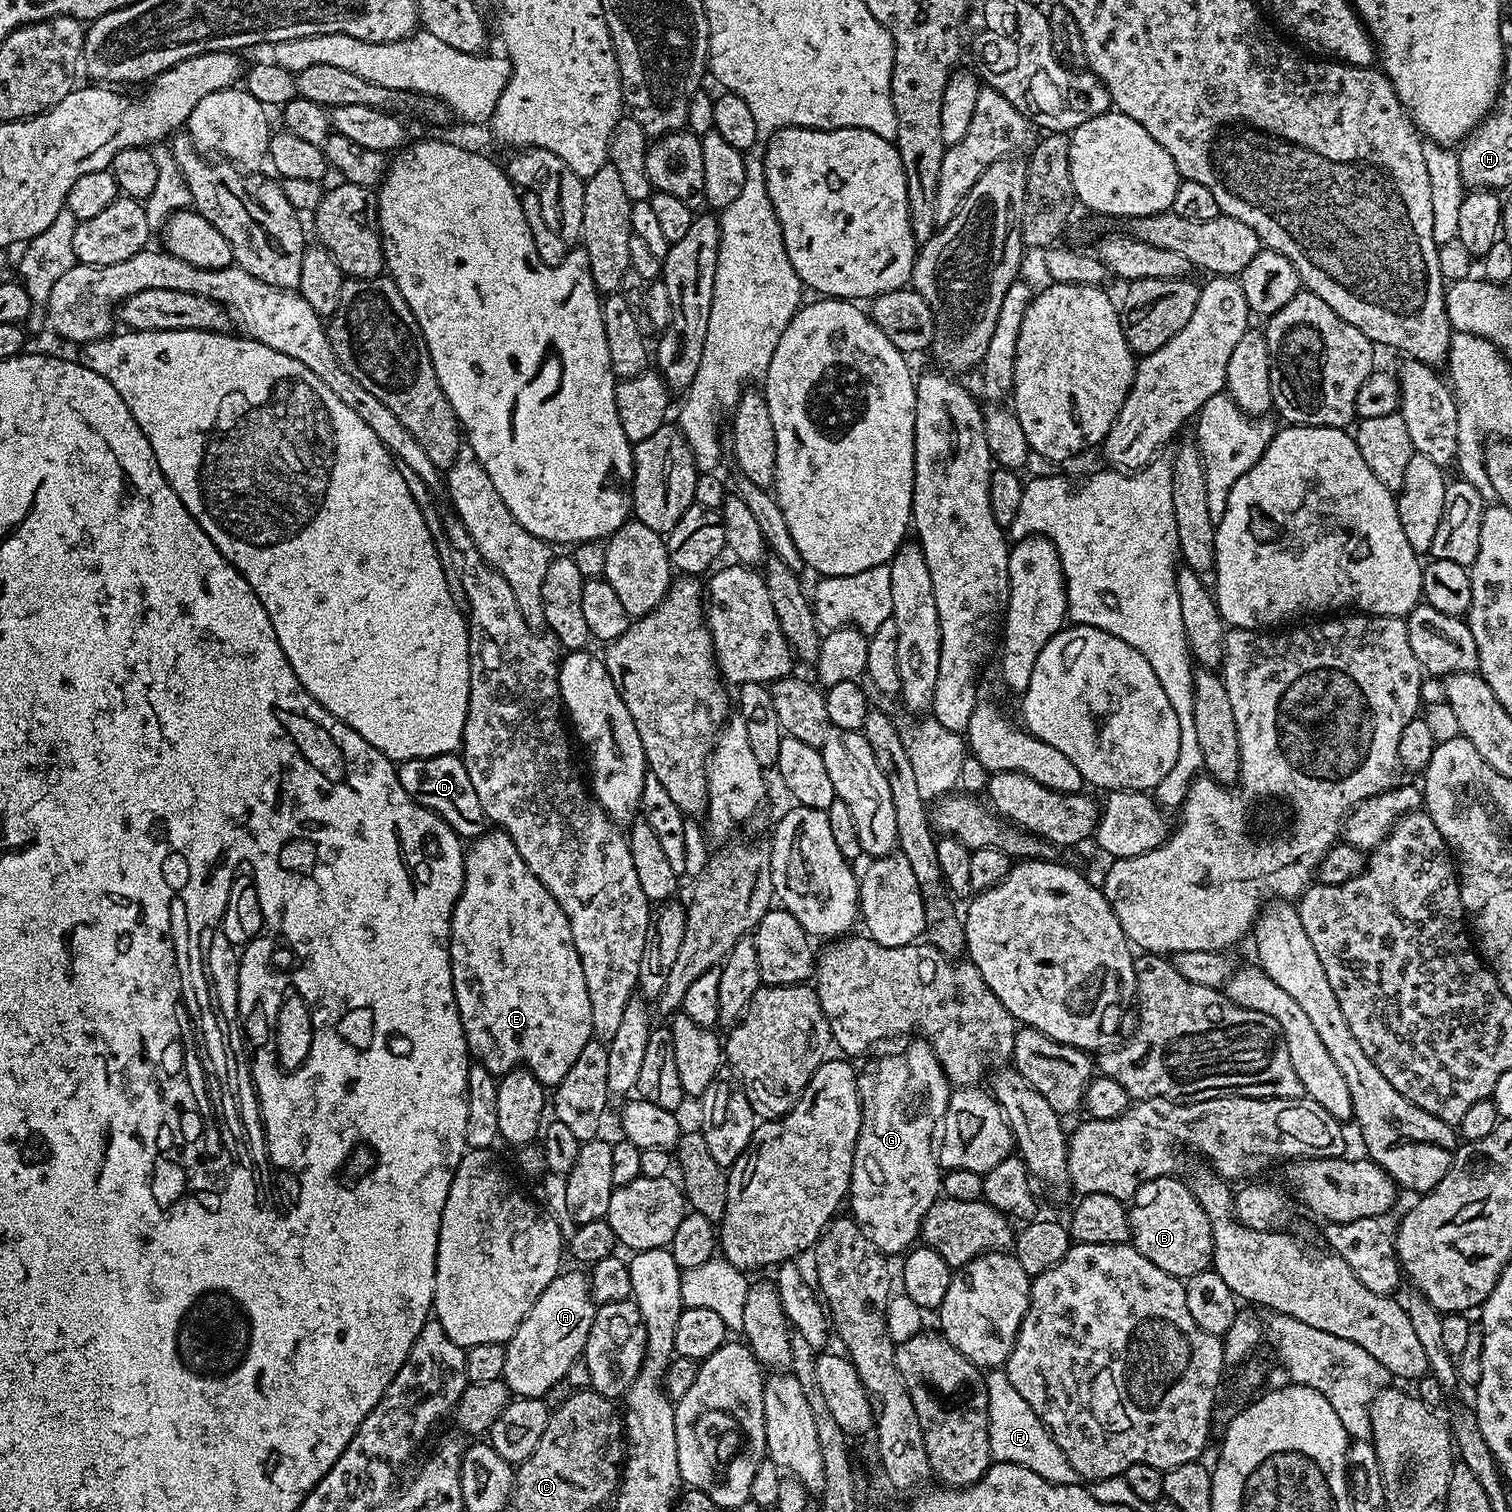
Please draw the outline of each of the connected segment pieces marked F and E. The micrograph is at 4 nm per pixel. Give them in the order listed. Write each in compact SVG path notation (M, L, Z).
M989 1371L984 1382L988 1391L988 1441L993 1457L1001 1464L1020 1464L1023 1468L1034 1470L1034 1474L1044 1476L1053 1484L1073 1483L1070 1462L1062 1450L1052 1443L1052 1437L1038 1414L1034 1414L1030 1402L1014 1390L1014 1382L1010 1382L1007 1371Z
M488 830L484 835L475 837L469 844L472 845L467 845L464 854L464 885L452 911L452 934L448 942L454 998L458 1006L458 1014L462 1018L468 1051L475 1063L486 1066L486 1070L490 1070L498 1078L523 1065L534 1074L534 1078L538 1078L540 1084L558 1085L562 1082L562 1078L566 1078L570 1066L574 1066L578 1054L582 1054L582 1046L586 1046L586 1042L594 1039L590 1018L590 990L586 990L586 974L582 974L582 962L574 946L574 934L570 930L570 922L562 906L558 906L558 902L550 894L550 890L546 890L546 886L542 886L542 882L534 878L530 866L522 862L522 854L518 854L518 846L514 846L510 834L502 830Z

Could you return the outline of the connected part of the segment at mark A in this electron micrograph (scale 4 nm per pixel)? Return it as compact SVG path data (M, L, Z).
M564 1270L552 1279L518 1330L506 1341L506 1366L502 1379L513 1397L547 1397L547 1392L567 1377L570 1366L584 1355L597 1307L592 1298L592 1285L585 1273L583 1276L580 1272Z

